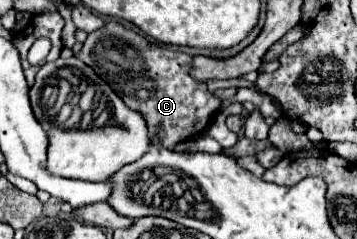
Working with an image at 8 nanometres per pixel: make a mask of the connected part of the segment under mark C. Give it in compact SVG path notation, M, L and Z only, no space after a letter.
M115 21L89 33L77 57L93 67L129 109L145 117L149 135L153 135L155 129L163 129L161 137L165 147L175 147L179 141L203 135L213 113L217 113L221 105L221 101L207 91L205 83L195 81L189 75L191 55L175 53L155 43L151 45L143 35L125 29Z

